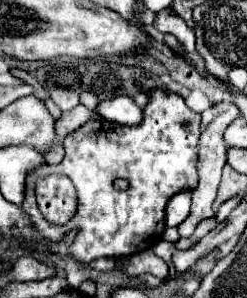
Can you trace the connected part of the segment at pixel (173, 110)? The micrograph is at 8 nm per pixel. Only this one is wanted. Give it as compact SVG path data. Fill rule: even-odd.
M155 89L151 91L151 99L149 105L143 109L143 121L135 127L125 127L125 125L117 125L117 123L109 123L105 119L97 119L97 121L89 121L83 127L79 127L77 131L73 131L71 135L65 137L65 159L59 165L43 165L37 167L35 171L31 171L27 175L27 183L25 183L25 201L23 201L23 209L25 213L31 217L33 225L39 229L39 233L43 237L49 239L59 239L63 237L65 231L71 229L79 229L75 243L71 247L73 257L77 257L83 263L91 263L99 257L131 257L137 255L149 247L153 247L165 231L165 205L167 201L179 193L179 191L191 191L197 187L197 143L199 143L199 125L201 125L201 115L193 113L183 97L171 93L171 91L161 91ZM183 123L189 123L189 129L183 127ZM47 175L67 175L77 189L77 199L79 199L79 207L77 207L77 215L75 219L71 219L65 225L53 225L49 223L37 205L35 199L35 183ZM121 177L129 183L129 187L125 191L115 191L111 187L111 183Z

